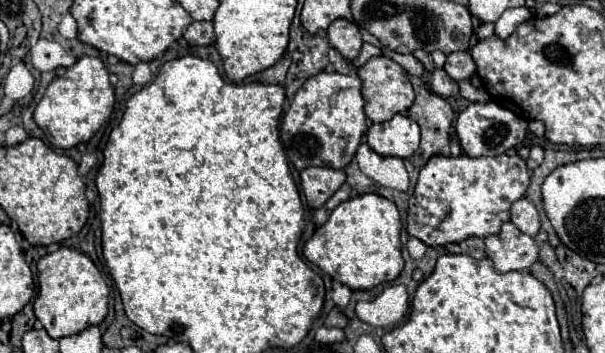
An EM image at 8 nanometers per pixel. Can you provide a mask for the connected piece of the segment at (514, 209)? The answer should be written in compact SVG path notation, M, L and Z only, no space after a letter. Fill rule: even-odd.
M519 199L511 205L511 221L529 237L535 237L539 231L539 213L529 199Z

